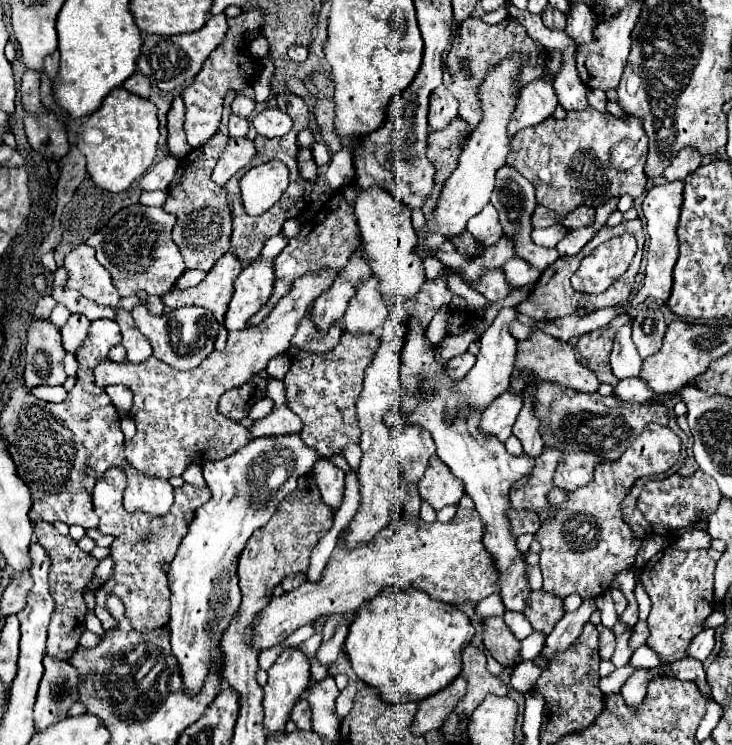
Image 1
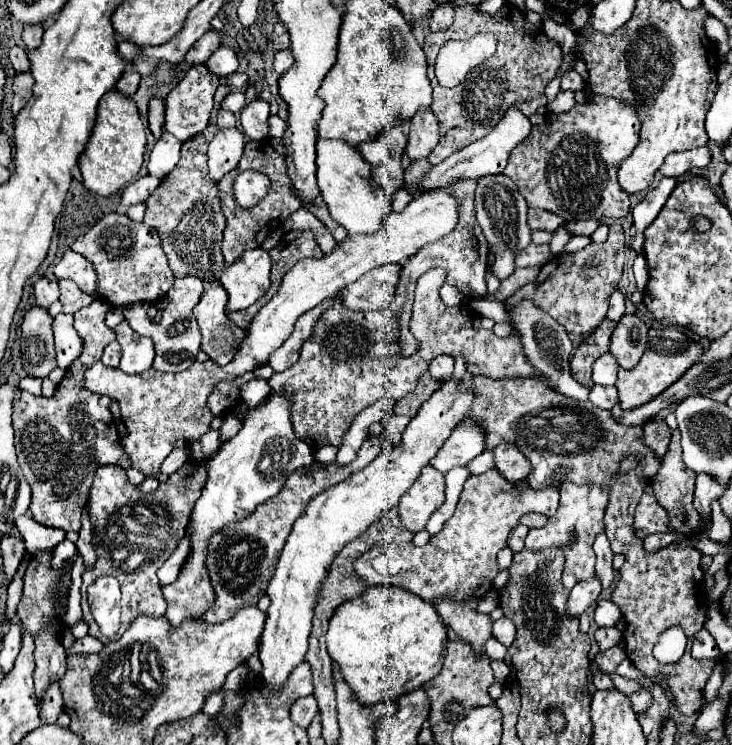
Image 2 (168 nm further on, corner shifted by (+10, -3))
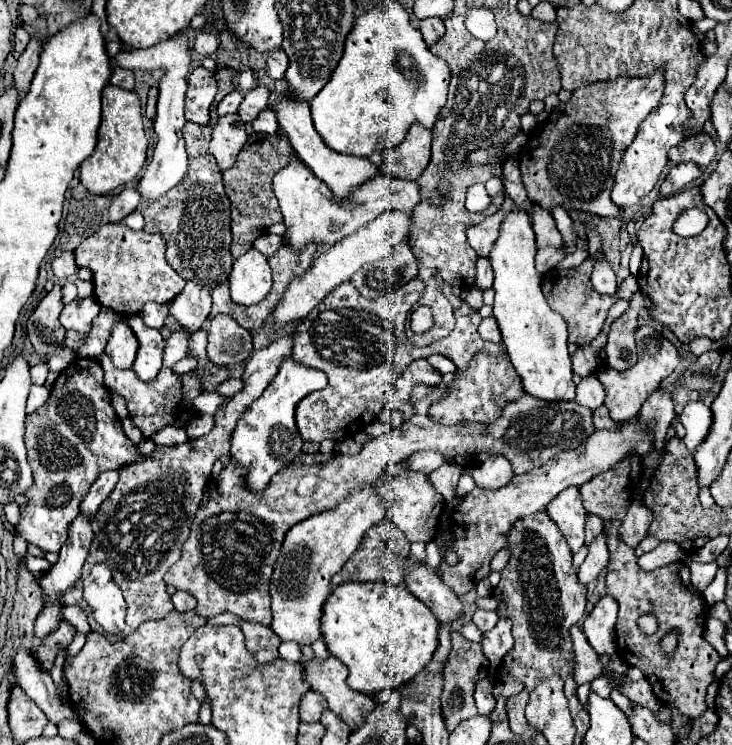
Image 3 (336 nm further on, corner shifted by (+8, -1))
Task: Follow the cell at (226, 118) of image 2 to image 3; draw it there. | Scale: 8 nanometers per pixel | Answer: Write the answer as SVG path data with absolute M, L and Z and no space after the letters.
M234 89L232 93L228 93L228 95L218 103L218 115L236 113L238 107L240 107L240 103L242 103L242 99L244 99L244 95L242 95L238 89Z

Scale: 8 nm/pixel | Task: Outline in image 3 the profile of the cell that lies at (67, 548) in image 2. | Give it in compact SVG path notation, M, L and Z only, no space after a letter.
M26 553L26 567L32 571L32 573L48 573L48 569L52 567L44 557L34 557L30 553Z

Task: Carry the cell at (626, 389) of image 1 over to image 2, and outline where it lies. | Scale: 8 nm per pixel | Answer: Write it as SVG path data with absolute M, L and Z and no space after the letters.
M594 385L590 389L590 401L600 409L612 409L618 403L618 389L616 387L602 387Z

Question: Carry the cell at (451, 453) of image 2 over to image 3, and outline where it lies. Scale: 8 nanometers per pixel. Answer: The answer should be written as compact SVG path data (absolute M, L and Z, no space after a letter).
M418 451L416 455L410 455L408 459L408 471L418 471L418 473L430 473L436 467L446 463L446 459L440 453L434 451Z

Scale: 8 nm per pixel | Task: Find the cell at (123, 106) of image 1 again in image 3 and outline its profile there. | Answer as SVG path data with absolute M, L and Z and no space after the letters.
M106 85L102 91L102 123L98 129L98 145L90 159L80 165L80 183L90 193L108 193L120 185L134 181L146 161L148 141L144 135L140 97L134 91Z

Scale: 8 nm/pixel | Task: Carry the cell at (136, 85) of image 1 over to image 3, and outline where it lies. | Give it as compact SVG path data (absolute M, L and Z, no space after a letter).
M114 67L112 75L110 75L110 83L118 85L122 89L134 89L134 73L130 69L122 69L122 67Z

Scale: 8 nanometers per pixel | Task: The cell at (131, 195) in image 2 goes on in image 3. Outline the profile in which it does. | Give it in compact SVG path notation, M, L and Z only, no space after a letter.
M134 187L122 189L116 195L116 199L112 201L112 205L110 205L110 217L108 217L110 223L124 221L124 217L130 215L140 205L140 201L142 201L142 197L140 197L140 193Z

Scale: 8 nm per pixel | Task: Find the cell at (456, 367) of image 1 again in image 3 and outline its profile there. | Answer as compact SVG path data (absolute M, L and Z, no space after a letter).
M430 355L430 357L428 357L428 363L430 363L436 371L440 371L442 375L456 371L456 365L454 365L448 357L444 357L444 355Z

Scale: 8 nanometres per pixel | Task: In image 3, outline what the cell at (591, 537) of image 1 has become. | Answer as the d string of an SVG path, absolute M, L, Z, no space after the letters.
M568 487L562 491L546 509L550 519L558 525L562 535L566 537L570 549L576 553L584 545L584 523L586 523L586 509L582 507L582 499L578 487Z

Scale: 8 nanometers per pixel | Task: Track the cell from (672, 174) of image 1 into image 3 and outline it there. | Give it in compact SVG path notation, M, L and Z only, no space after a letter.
M704 131L698 133L696 137L688 137L684 143L678 143L676 147L672 147L672 151L668 151L668 157L674 163L692 161L702 169L706 169L714 161L714 155L716 155L714 139Z

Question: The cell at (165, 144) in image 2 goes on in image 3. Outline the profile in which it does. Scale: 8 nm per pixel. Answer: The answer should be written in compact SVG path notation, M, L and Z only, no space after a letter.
M176 35L164 43L158 43L148 49L132 49L132 51L120 51L114 57L116 65L124 69L166 69L166 75L162 77L160 97L158 97L158 113L154 119L154 131L158 137L158 143L154 147L154 155L150 165L146 167L142 179L138 181L136 189L142 193L142 201L156 201L160 199L168 189L172 189L180 179L186 175L186 151L184 151L184 137L182 127L186 123L184 119L184 93L186 93L186 75L190 69L190 55L188 55L188 39L184 35Z

